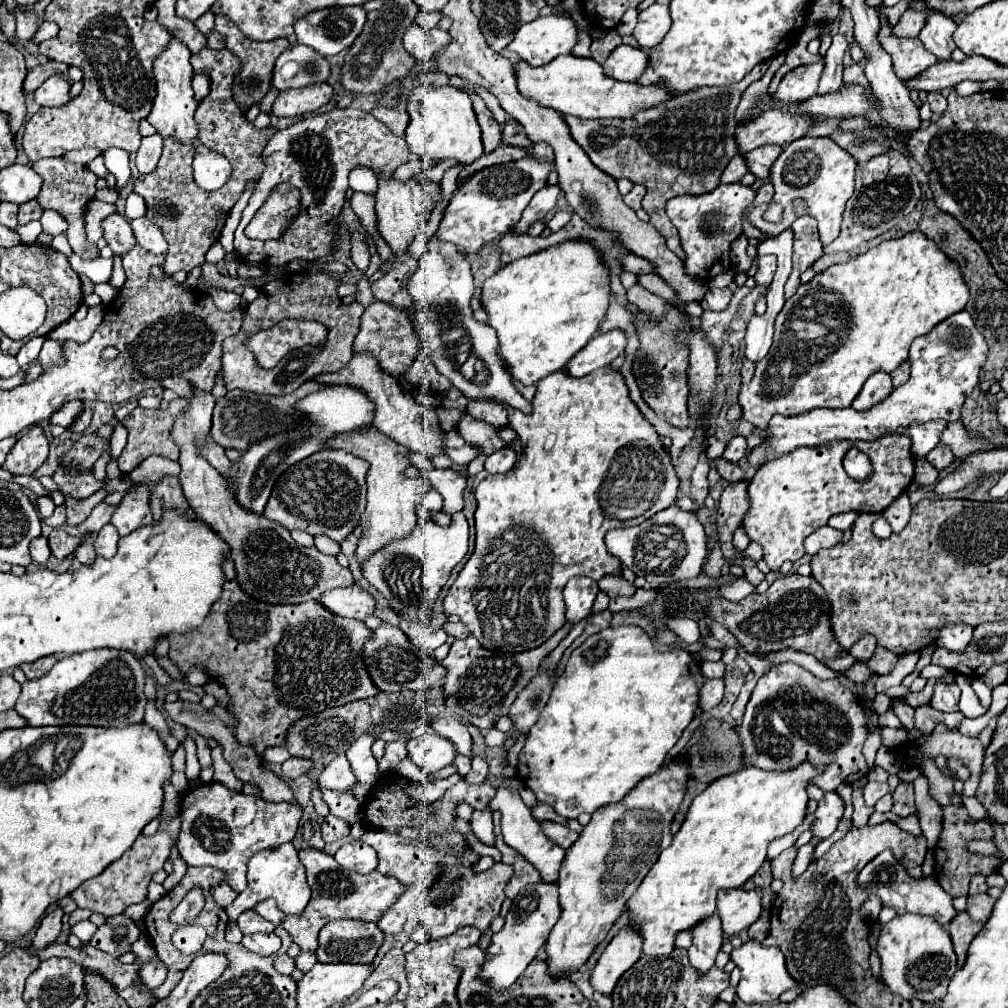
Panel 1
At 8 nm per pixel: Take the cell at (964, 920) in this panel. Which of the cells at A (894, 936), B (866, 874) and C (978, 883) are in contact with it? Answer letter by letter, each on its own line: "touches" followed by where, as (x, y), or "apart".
A: touches (952, 945)
B: touches (951, 919)
C: apart

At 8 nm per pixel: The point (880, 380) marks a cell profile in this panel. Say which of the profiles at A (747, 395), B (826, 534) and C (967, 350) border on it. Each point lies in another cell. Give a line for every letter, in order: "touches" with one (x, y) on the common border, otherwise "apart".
A: touches (865, 381)
B: apart
C: touches (873, 405)

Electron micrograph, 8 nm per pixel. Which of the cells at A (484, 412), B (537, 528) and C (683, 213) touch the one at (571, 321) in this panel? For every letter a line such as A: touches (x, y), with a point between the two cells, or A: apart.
A: apart
B: touches (569, 374)
C: apart

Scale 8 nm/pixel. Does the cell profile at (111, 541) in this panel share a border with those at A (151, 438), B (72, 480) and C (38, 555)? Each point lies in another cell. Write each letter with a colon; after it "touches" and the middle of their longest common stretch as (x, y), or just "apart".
A: apart
B: apart
C: apart

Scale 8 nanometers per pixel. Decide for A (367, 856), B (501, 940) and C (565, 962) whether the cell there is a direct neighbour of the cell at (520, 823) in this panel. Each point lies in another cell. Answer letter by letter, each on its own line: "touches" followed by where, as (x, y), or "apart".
A: apart
B: touches (548, 882)
C: touches (560, 866)

